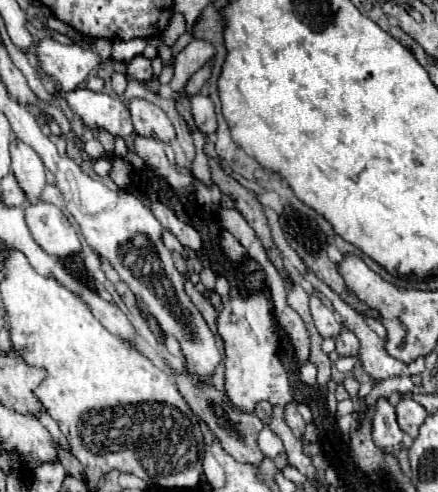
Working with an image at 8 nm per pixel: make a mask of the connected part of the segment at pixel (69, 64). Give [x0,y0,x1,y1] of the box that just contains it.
[37,38,101,90]

